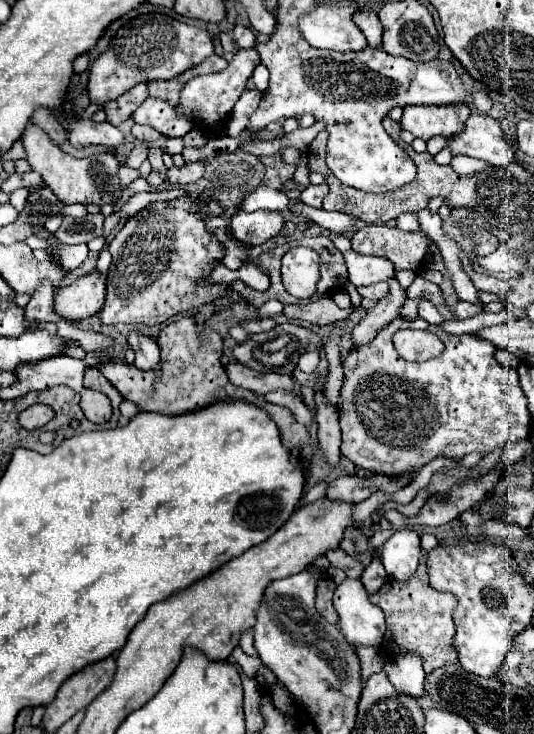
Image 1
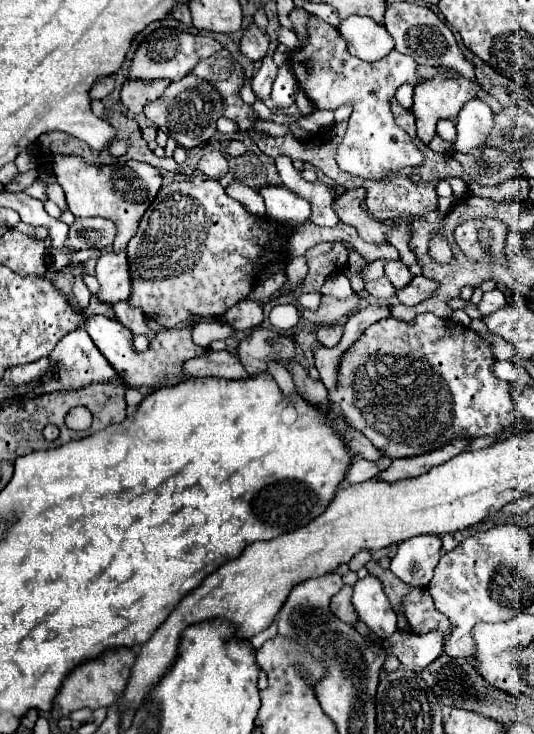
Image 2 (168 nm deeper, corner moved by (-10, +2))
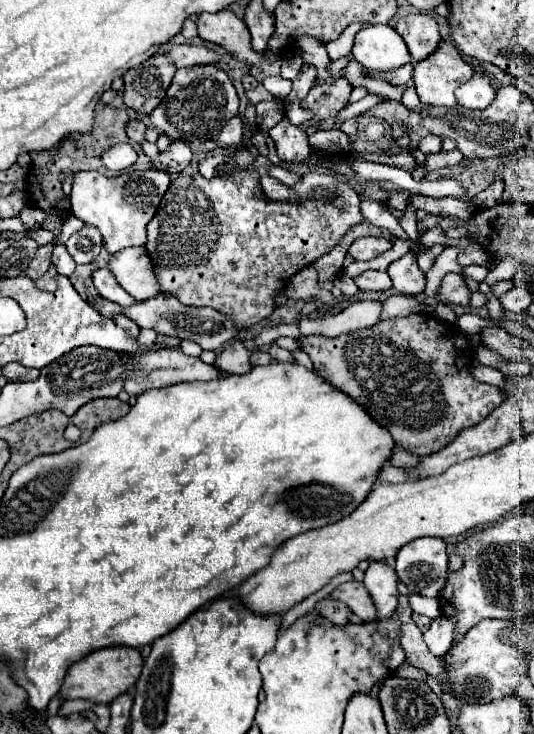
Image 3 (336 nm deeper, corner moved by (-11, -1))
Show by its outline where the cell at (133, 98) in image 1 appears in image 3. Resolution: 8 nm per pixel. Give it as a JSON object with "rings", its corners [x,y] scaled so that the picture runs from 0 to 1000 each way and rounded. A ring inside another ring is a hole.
{"rings":[[[292,75],[247,91],[232,102],[232,140],[255,154],[285,154],[307,135],[311,121],[330,99],[315,75]]]}

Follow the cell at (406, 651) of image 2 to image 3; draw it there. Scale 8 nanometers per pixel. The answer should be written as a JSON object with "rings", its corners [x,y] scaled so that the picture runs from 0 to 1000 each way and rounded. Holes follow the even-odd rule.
{"rings":[[[831,838],[816,841],[805,851],[805,857],[794,862],[794,873],[813,892],[831,895],[850,873],[850,846]]]}

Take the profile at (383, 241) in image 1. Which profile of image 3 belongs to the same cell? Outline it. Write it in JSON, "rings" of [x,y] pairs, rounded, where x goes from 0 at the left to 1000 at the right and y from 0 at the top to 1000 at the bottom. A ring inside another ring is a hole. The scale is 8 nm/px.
{"rings":[[[678,323],[659,331],[655,347],[667,356],[693,356],[693,353],[715,347],[719,342],[727,342],[730,337],[734,337],[734,331],[719,323]]]}

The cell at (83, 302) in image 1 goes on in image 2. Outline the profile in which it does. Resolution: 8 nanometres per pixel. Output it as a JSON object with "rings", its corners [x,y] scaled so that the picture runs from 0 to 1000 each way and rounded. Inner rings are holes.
{"rings":[[[234,341],[189,346],[178,376],[189,387],[189,398],[185,398],[189,411],[215,414],[227,409],[242,409],[242,403],[245,403],[245,371],[242,371]]]}

